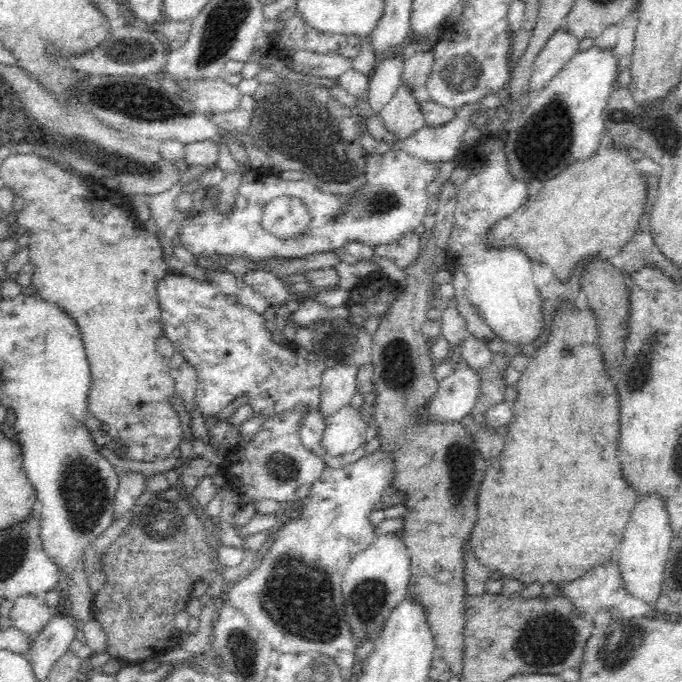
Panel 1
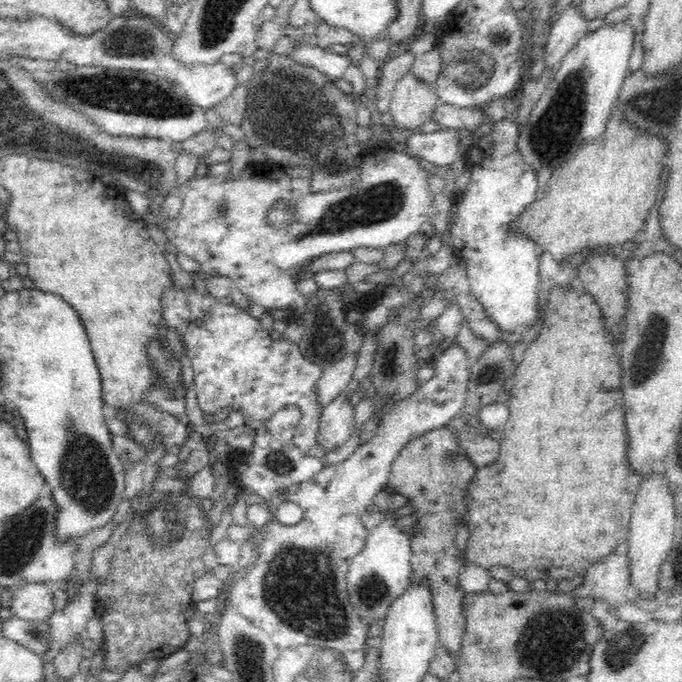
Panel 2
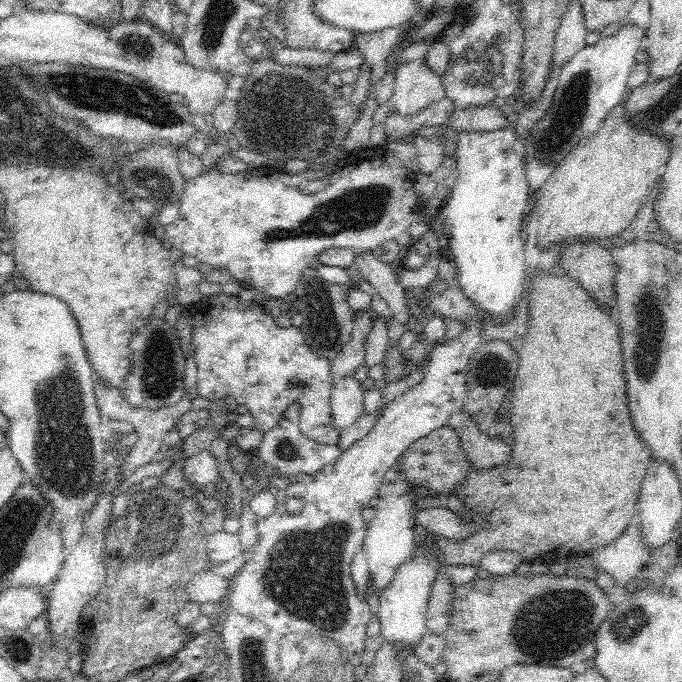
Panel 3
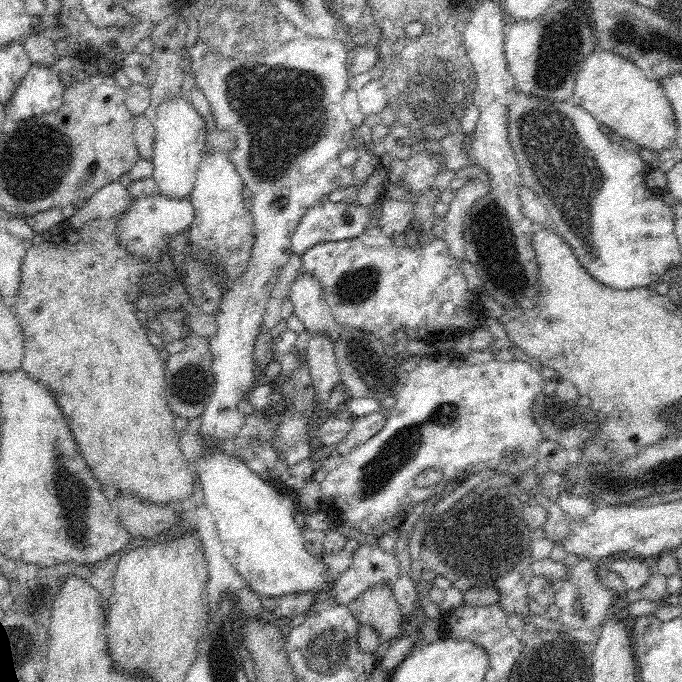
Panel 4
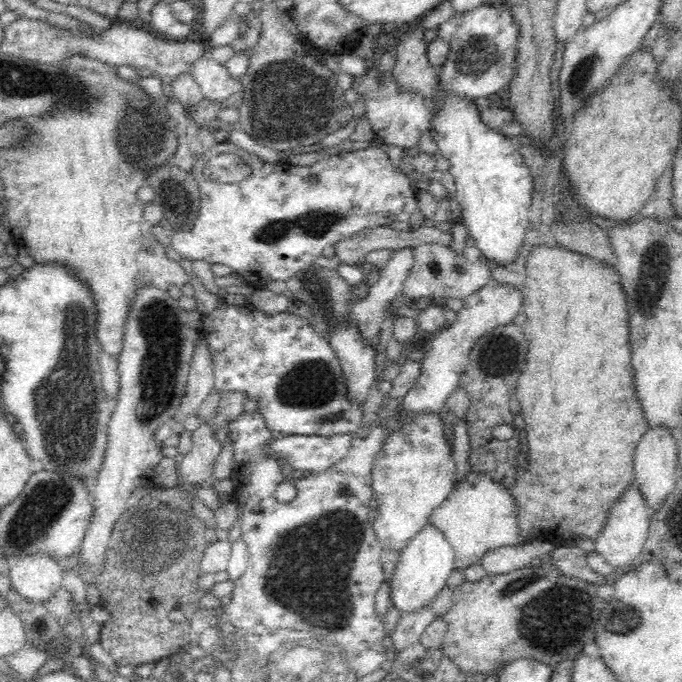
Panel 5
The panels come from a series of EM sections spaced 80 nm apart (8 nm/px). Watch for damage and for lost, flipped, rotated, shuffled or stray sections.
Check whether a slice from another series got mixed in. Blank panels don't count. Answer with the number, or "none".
none

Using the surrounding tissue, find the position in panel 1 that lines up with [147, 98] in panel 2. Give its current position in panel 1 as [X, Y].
[149, 104]

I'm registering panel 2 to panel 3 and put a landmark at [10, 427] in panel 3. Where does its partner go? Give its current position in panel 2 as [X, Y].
[30, 433]

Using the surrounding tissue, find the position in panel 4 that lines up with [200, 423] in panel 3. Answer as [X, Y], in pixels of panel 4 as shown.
[433, 206]

